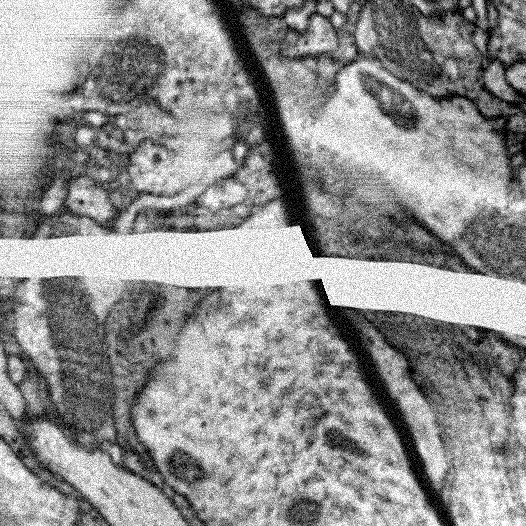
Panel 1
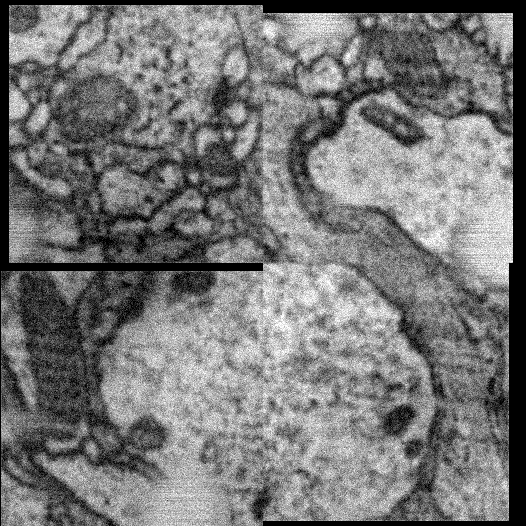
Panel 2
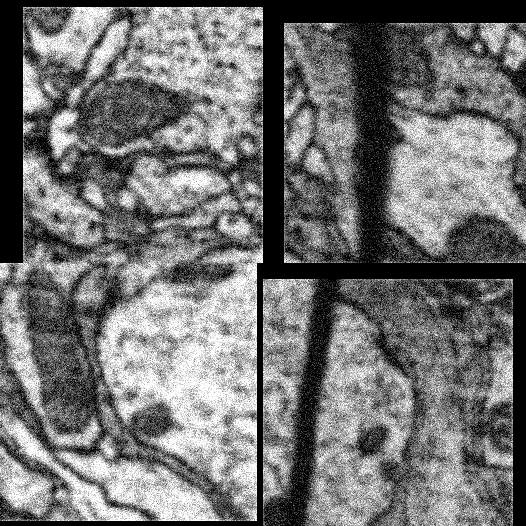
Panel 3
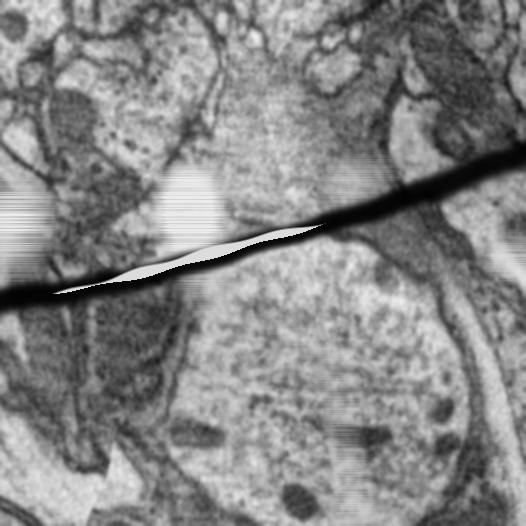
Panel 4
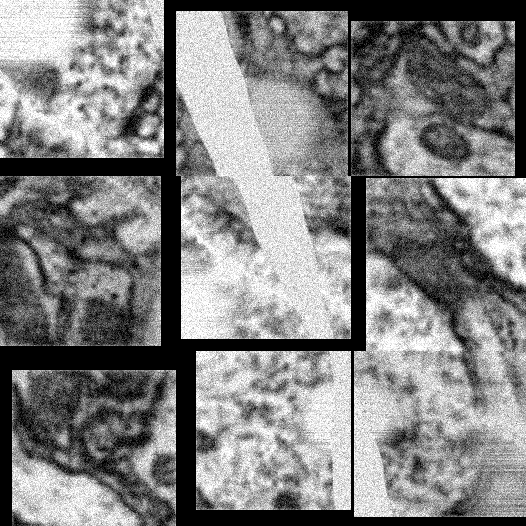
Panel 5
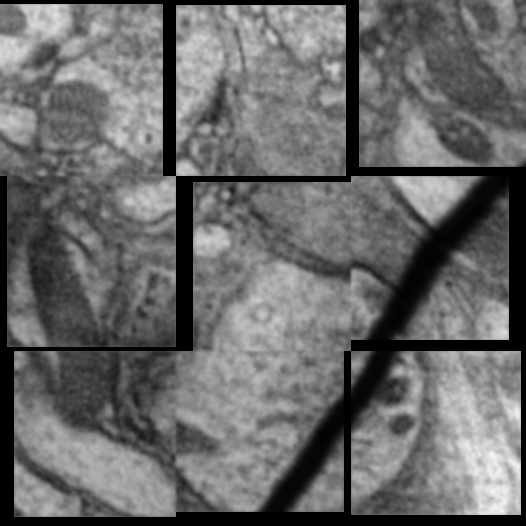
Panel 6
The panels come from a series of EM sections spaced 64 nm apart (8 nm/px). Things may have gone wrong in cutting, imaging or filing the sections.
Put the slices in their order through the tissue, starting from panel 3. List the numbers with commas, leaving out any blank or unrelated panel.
3, 2, 1, 6, 5, 4

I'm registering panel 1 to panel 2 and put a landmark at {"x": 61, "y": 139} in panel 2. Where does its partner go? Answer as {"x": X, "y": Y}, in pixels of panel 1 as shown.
{"x": 95, "y": 103}

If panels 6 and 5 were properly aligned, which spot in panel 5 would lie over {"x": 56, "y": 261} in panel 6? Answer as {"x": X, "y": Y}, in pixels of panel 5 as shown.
{"x": 9, "y": 265}

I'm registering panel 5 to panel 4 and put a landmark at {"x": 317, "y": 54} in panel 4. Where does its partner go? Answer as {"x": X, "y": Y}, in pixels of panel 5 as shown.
{"x": 322, "y": 76}

